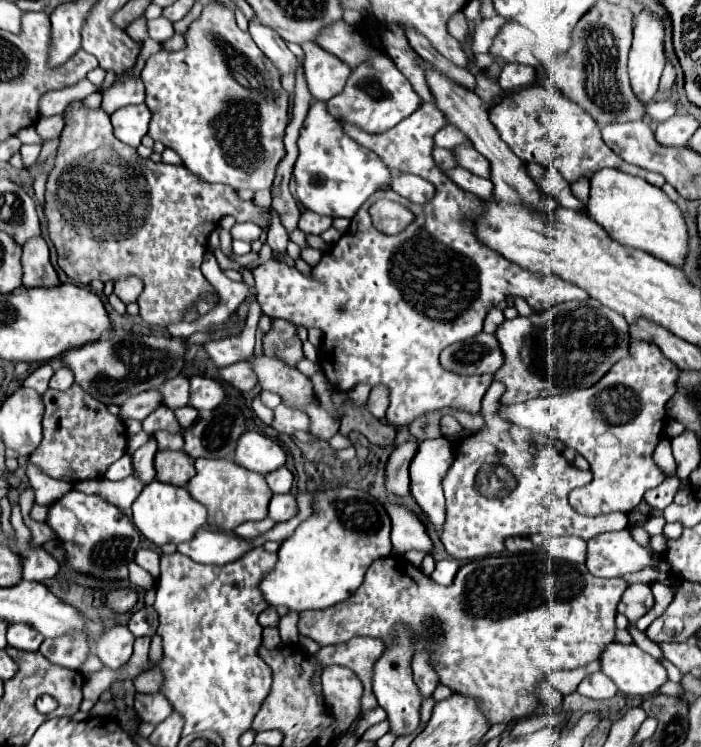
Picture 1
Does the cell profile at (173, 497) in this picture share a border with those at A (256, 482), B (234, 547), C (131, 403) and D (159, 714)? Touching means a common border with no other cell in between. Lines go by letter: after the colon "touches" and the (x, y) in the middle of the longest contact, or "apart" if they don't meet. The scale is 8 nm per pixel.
A: touches (199, 502)
B: touches (193, 535)
C: apart
D: apart

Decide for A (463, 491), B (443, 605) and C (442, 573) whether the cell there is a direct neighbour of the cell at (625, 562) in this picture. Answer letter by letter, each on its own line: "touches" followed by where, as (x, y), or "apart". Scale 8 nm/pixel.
A: touches (606, 532)
B: touches (599, 576)
C: apart

